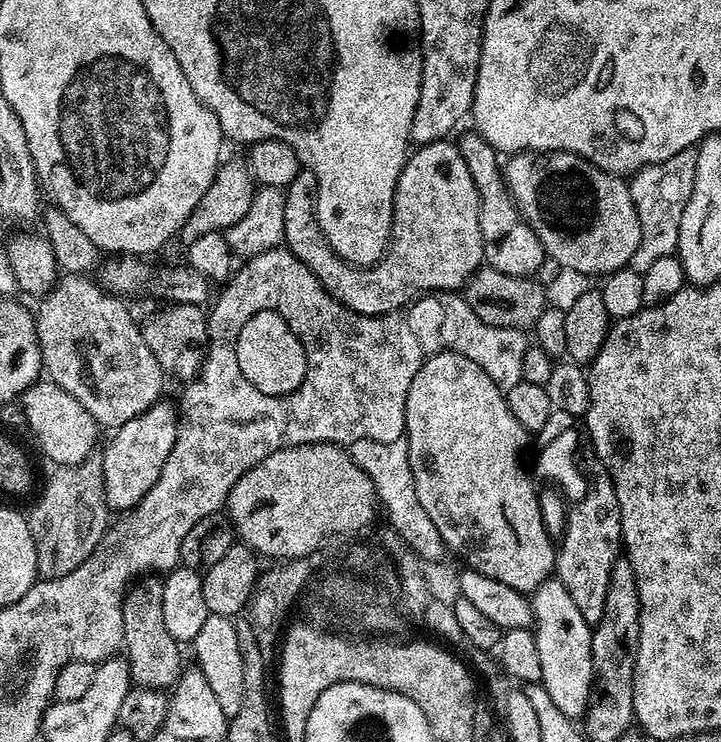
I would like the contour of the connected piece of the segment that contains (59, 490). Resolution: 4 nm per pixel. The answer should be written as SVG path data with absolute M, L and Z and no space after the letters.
M91 456L82 463L57 465L51 470L26 519L34 538L37 573L45 580L61 580L95 555L105 539L112 510L105 498L101 459Z

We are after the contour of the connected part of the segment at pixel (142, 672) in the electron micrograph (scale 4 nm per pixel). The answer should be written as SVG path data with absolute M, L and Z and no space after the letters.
M148 576L131 587L124 598L123 634L129 679L133 685L141 688L164 690L173 687L184 669L179 641L170 634L166 628L166 618L163 617L163 589L164 584L159 577Z

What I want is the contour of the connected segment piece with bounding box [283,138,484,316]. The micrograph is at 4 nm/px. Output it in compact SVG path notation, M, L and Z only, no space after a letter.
M445 138L432 144L419 145L409 155L402 174L394 190L394 210L392 211L392 239L388 251L379 264L370 268L357 268L348 264L331 248L328 240L320 232L316 221L316 176L302 170L285 191L285 232L284 241L289 252L293 252L331 292L332 297L342 306L363 316L385 316L388 312L405 307L421 294L435 294L463 289L473 272L484 264L482 246L482 226L478 226L480 199L478 186L470 178L466 158L462 158L459 143Z

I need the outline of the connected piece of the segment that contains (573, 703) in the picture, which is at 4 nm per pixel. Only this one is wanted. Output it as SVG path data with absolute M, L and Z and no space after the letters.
M550 578L542 582L530 596L532 602L532 616L534 631L538 642L538 659L542 662L542 678L546 694L557 704L562 714L573 718L580 718L587 713L588 701L592 699L592 628L582 618L578 606L574 606L574 598L570 598L570 590L562 586L559 578Z

